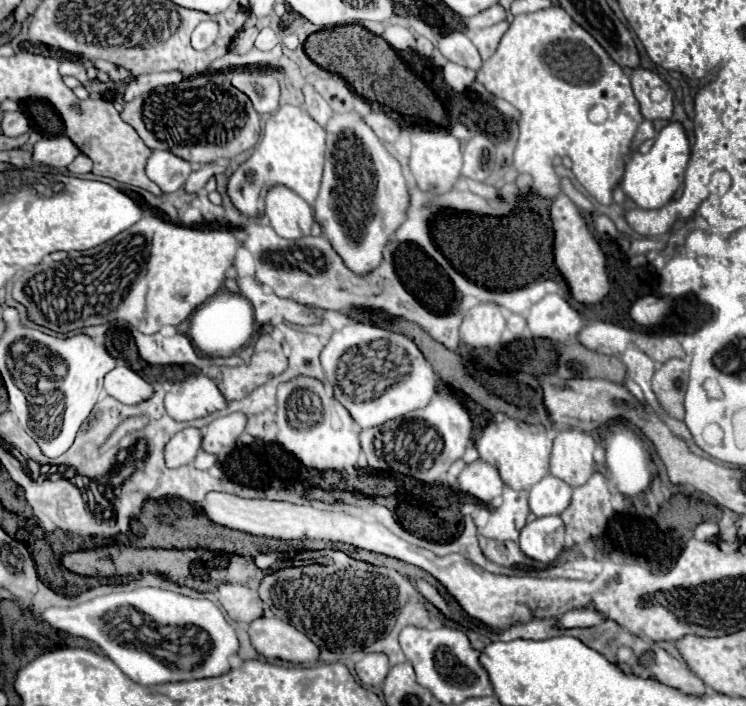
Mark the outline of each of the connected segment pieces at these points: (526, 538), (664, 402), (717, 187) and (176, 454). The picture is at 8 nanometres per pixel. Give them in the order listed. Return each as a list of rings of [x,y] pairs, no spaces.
[[[544,516],[526,524],[520,532],[520,550],[538,562],[550,564],[564,548],[564,522],[560,516]]]
[[[672,358],[662,362],[652,378],[652,390],[660,402],[660,406],[668,412],[668,416],[682,420],[684,418],[684,392],[688,386],[688,370],[690,364],[686,360]]]
[[[726,170],[714,172],[712,182],[710,182],[710,194],[712,196],[722,196],[722,194],[726,194],[728,188],[730,188],[730,174]]]
[[[184,428],[166,444],[166,464],[168,468],[178,468],[190,464],[202,446],[202,432],[198,428]]]

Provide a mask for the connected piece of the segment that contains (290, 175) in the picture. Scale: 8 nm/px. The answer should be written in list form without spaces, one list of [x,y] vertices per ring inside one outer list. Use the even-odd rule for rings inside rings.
[[[290,104],[280,106],[268,118],[264,136],[254,154],[230,176],[228,196],[232,198],[232,204],[246,216],[260,216],[264,212],[264,192],[268,192],[272,184],[282,184],[294,190],[312,206],[322,180],[324,140],[324,128],[316,120],[312,120],[302,108]]]

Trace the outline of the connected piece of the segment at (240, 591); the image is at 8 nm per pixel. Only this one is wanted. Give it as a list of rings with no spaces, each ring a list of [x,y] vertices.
[[[220,584],[216,596],[232,620],[250,624],[256,616],[262,616],[260,596],[252,588],[240,584]]]

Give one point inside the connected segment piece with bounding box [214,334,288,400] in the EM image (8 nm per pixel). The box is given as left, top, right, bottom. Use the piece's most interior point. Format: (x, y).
(268, 360)

